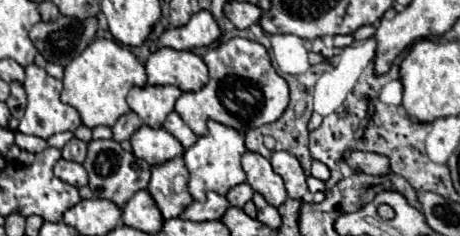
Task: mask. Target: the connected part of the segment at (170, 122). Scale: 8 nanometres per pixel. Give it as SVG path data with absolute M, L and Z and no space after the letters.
M171 112L171 114L165 118L163 128L165 128L169 134L173 134L173 136L181 142L183 148L189 148L189 146L195 144L195 140L197 140L197 134L181 120L181 116L179 116L177 112Z

